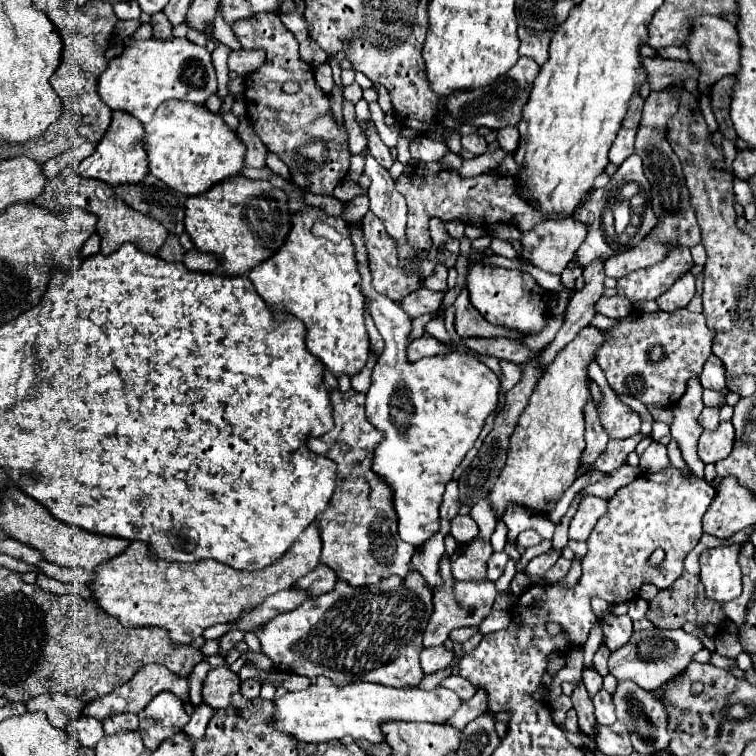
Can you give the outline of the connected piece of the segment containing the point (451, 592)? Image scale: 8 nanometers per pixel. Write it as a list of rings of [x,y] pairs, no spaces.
[[[445,557],[439,563],[439,573],[441,577],[445,577],[445,585],[439,587],[433,593],[433,615],[429,621],[429,627],[425,629],[423,635],[423,643],[425,647],[435,647],[435,645],[443,645],[449,637],[449,633],[457,627],[479,627],[479,623],[491,613],[497,589],[495,583],[491,581],[453,581],[451,579],[451,559]]]

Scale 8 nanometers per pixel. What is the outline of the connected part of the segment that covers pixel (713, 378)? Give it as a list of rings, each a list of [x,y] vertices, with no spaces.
[[[711,355],[709,361],[703,367],[703,373],[699,377],[703,389],[713,389],[713,391],[723,391],[725,389],[725,367],[719,357]]]

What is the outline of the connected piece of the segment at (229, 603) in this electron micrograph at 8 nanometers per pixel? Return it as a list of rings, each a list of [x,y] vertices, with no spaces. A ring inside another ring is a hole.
[[[311,523],[285,553],[285,563],[277,561],[263,571],[253,573],[237,571],[217,561],[151,561],[147,553],[147,543],[131,541],[125,553],[101,563],[93,571],[93,579],[87,585],[93,601],[101,613],[115,617],[123,627],[165,627],[175,643],[191,643],[207,627],[235,621],[241,611],[257,607],[265,597],[281,589],[289,589],[299,577],[313,571],[321,555],[321,535],[317,525]]]

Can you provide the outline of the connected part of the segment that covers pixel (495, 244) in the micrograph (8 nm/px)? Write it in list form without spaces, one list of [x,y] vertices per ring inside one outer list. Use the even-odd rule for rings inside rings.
[[[493,239],[493,241],[491,241],[491,249],[493,249],[493,253],[503,255],[503,257],[509,257],[509,259],[517,259],[517,255],[519,255],[519,253],[511,247],[511,243],[501,241],[501,239]]]

